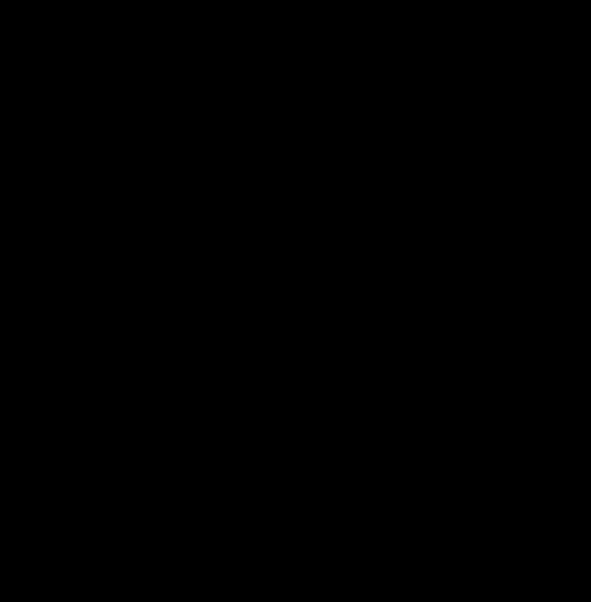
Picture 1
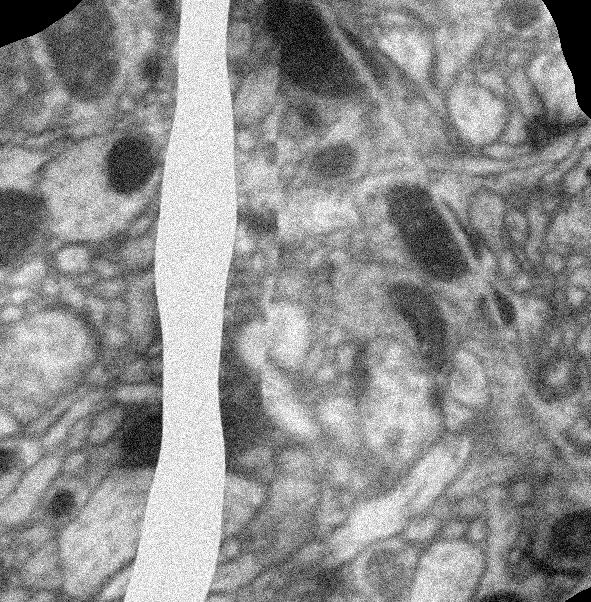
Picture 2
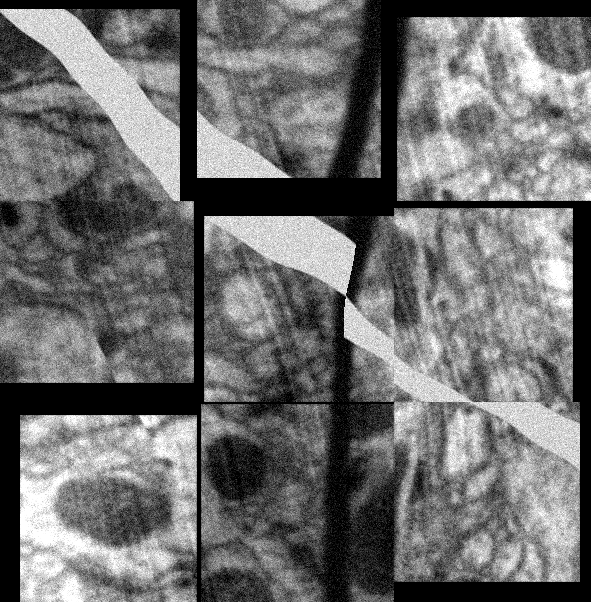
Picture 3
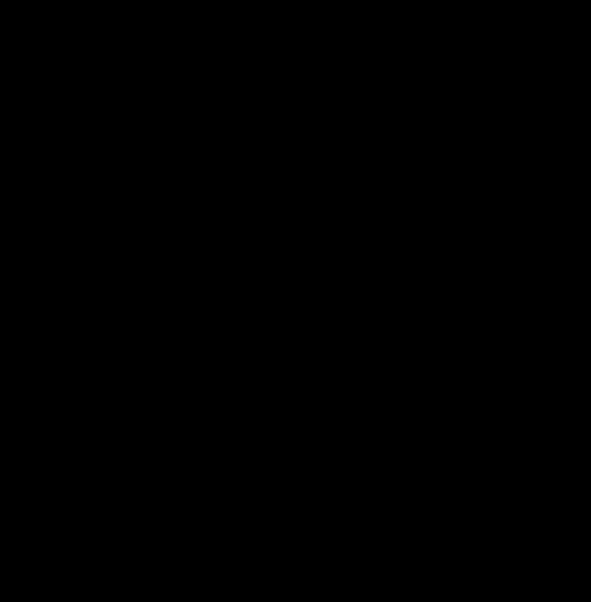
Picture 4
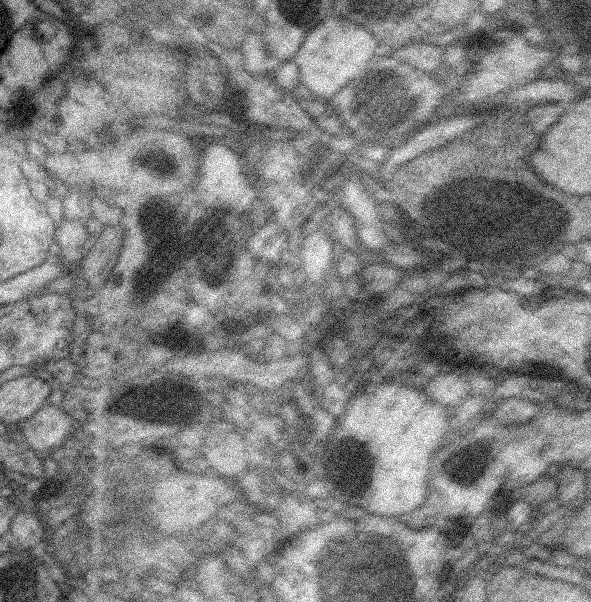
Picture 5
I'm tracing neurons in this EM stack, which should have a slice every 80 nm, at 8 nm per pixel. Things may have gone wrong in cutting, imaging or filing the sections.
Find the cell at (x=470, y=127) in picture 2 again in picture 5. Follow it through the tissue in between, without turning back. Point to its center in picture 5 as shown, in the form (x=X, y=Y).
(x=15, y=400)

